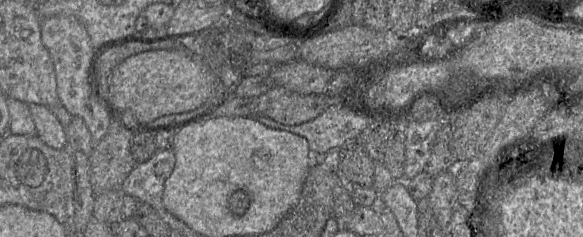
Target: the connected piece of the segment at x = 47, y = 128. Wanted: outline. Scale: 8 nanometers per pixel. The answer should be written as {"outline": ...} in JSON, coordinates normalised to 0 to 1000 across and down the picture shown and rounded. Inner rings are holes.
{"outline":[[[51,435],[50,460],[70,595],[91,629],[117,629],[111,544],[91,473],[62,435]]]}

